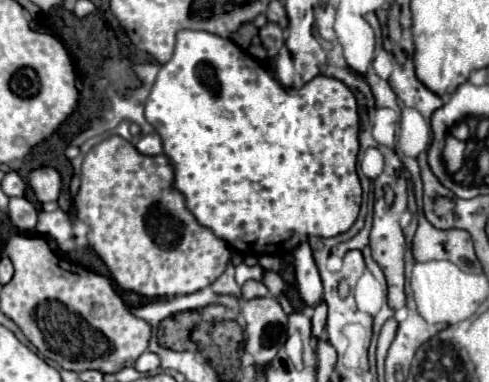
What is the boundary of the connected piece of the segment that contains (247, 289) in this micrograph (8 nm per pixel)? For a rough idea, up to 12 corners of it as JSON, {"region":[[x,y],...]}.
{"region":[[247,280],[241,288],[241,298],[251,300],[269,296],[265,284]]}

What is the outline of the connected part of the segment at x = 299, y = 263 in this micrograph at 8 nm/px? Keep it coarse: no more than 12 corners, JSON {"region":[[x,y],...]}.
{"region":[[307,242],[295,248],[293,264],[301,298],[323,300],[317,264]]}

